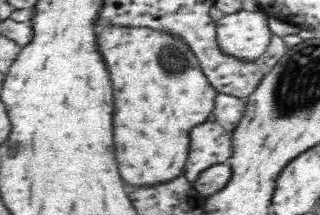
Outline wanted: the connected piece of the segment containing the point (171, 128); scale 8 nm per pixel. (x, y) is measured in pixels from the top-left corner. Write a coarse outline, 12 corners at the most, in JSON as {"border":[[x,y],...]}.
{"border":[[99,28],[123,181],[182,176],[217,89],[188,44]]}

